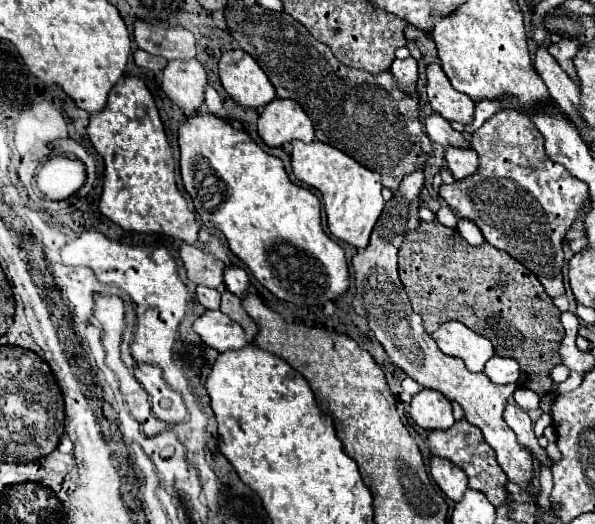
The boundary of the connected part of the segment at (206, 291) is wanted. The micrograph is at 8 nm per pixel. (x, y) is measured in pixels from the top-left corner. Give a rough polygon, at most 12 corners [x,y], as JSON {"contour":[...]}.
{"contour":[[197,286],[197,300],[207,310],[219,310],[221,294]]}

